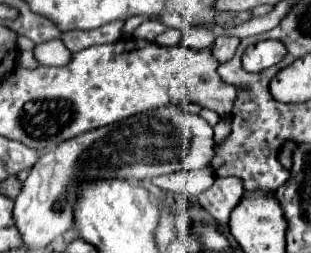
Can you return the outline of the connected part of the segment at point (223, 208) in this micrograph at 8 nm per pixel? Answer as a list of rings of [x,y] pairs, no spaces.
[[[218,177],[208,191],[198,195],[198,203],[214,217],[218,227],[226,231],[230,223],[230,213],[240,203],[242,195],[244,189],[238,177]]]

